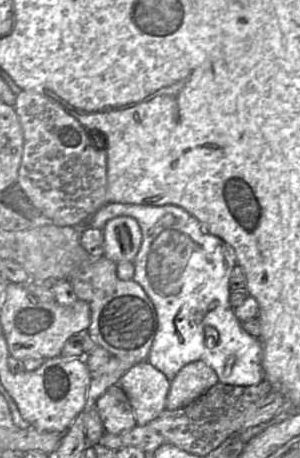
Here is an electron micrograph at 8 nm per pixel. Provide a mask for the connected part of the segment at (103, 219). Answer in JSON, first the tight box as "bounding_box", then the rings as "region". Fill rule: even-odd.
{"bounding_box":[82,203,264,386],"region":[[[107,203],[102,208],[100,208],[97,212],[95,212],[91,217],[89,217],[85,223],[83,223],[82,228],[96,228],[103,229],[107,221],[117,216],[131,216],[138,222],[142,233],[142,242],[140,249],[133,260],[135,274],[133,276],[133,280],[137,282],[146,292],[148,297],[153,302],[157,318],[158,318],[158,328],[149,352],[149,356],[147,362],[153,365],[156,369],[161,371],[169,381],[172,381],[178,372],[184,367],[186,364],[194,362],[194,361],[203,361],[209,367],[211,367],[217,374],[218,380],[222,384],[234,385],[234,386],[251,386],[257,385],[262,380],[264,380],[264,373],[261,366],[261,356],[262,356],[262,343],[260,339],[255,338],[248,334],[242,327],[242,322],[236,317],[234,313],[234,308],[230,305],[230,277],[233,271],[233,268],[237,265],[237,260],[235,257],[234,250],[231,246],[226,244],[219,237],[211,234],[206,227],[200,223],[194,216],[188,213],[186,210],[181,208],[180,206],[173,204],[166,204],[161,206],[149,205],[149,204],[125,204],[125,203]],[[229,357],[235,357],[235,360],[232,362],[230,374],[224,374],[224,368],[226,361]]]}

